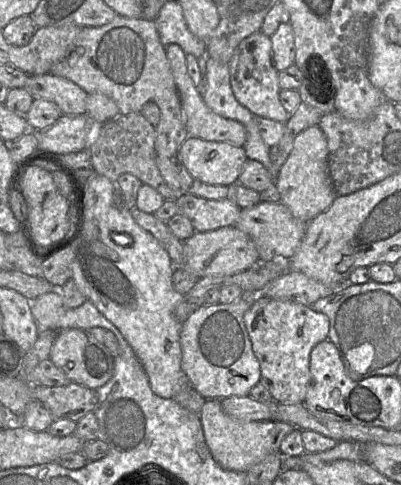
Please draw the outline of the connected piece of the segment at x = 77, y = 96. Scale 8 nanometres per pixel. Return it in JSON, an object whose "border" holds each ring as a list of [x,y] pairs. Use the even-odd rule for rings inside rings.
{"border":[[[49,73],[30,75],[24,89],[34,99],[54,102],[64,115],[86,114],[88,94],[71,80]]]}

